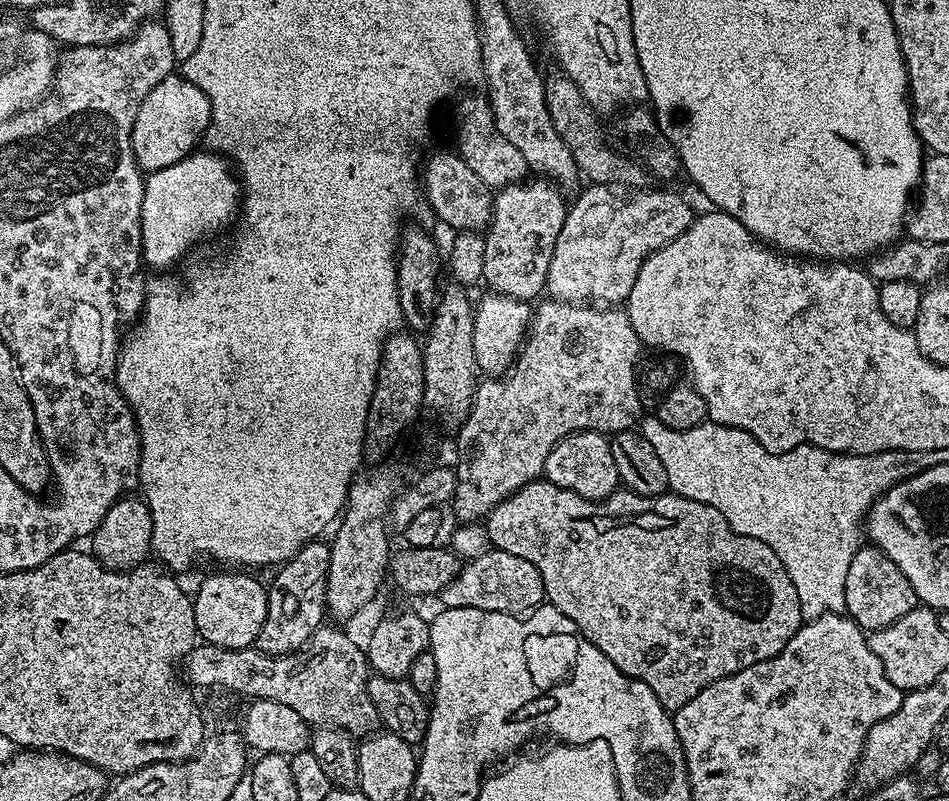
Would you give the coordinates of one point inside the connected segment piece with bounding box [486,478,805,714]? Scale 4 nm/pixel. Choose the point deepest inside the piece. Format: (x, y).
(663, 585)

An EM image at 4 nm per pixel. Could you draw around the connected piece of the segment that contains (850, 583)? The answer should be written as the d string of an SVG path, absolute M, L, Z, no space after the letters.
M862 546L856 551L854 562L850 562L850 570L846 573L844 612L852 617L857 626L865 630L885 628L917 607L914 586L906 582L906 574L902 574L902 570L894 566L892 559L881 548Z

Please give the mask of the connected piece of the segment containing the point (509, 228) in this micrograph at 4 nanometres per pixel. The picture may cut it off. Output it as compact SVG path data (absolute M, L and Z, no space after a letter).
M525 178L515 184L508 184L495 193L492 205L492 222L486 229L486 266L483 283L489 284L493 293L509 296L515 300L535 301L539 292L545 291L550 270L550 258L554 258L554 242L566 222L569 205L564 204L565 193L547 178Z

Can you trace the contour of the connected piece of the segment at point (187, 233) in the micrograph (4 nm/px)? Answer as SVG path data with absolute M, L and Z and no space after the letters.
M211 150L193 151L183 160L174 162L166 169L151 173L144 181L142 194L142 260L145 265L152 268L168 270L171 264L176 264L203 236L224 228L232 219L237 219L238 209L242 204L242 184L234 171L233 165L223 155Z

